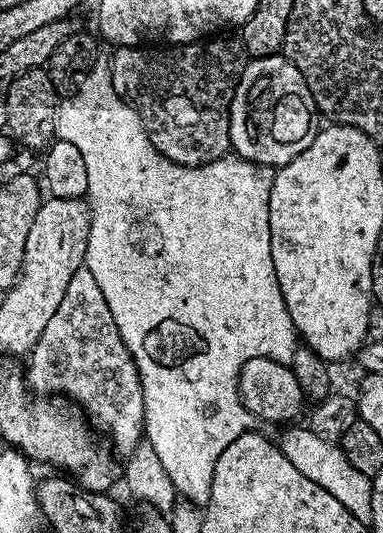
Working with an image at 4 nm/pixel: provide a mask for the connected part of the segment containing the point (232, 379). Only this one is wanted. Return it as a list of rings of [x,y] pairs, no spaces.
[[[98,63],[87,75],[80,89],[60,102],[57,110],[56,140],[66,141],[79,147],[87,163],[89,234],[84,268],[89,269],[91,275],[95,275],[95,283],[99,283],[99,291],[103,291],[103,299],[107,299],[107,307],[111,307],[111,315],[115,315],[115,327],[119,327],[119,335],[123,335],[123,343],[127,343],[127,351],[131,351],[131,359],[139,371],[145,408],[144,436],[151,443],[151,447],[155,447],[155,455],[159,455],[178,494],[184,500],[191,501],[198,507],[204,507],[209,503],[209,492],[219,455],[223,455],[223,451],[227,451],[227,447],[231,447],[231,443],[235,443],[239,435],[256,430],[259,425],[257,417],[251,411],[247,411],[247,407],[237,396],[237,380],[243,363],[247,363],[247,359],[262,357],[275,359],[275,363],[290,366],[292,355],[299,346],[297,328],[291,323],[291,315],[287,311],[287,303],[283,299],[283,291],[279,287],[279,279],[275,275],[271,259],[269,200],[273,186],[274,166],[256,165],[236,155],[226,155],[206,165],[180,165],[167,159],[151,143],[133,106],[122,94],[115,91],[108,64],[105,63]]]

